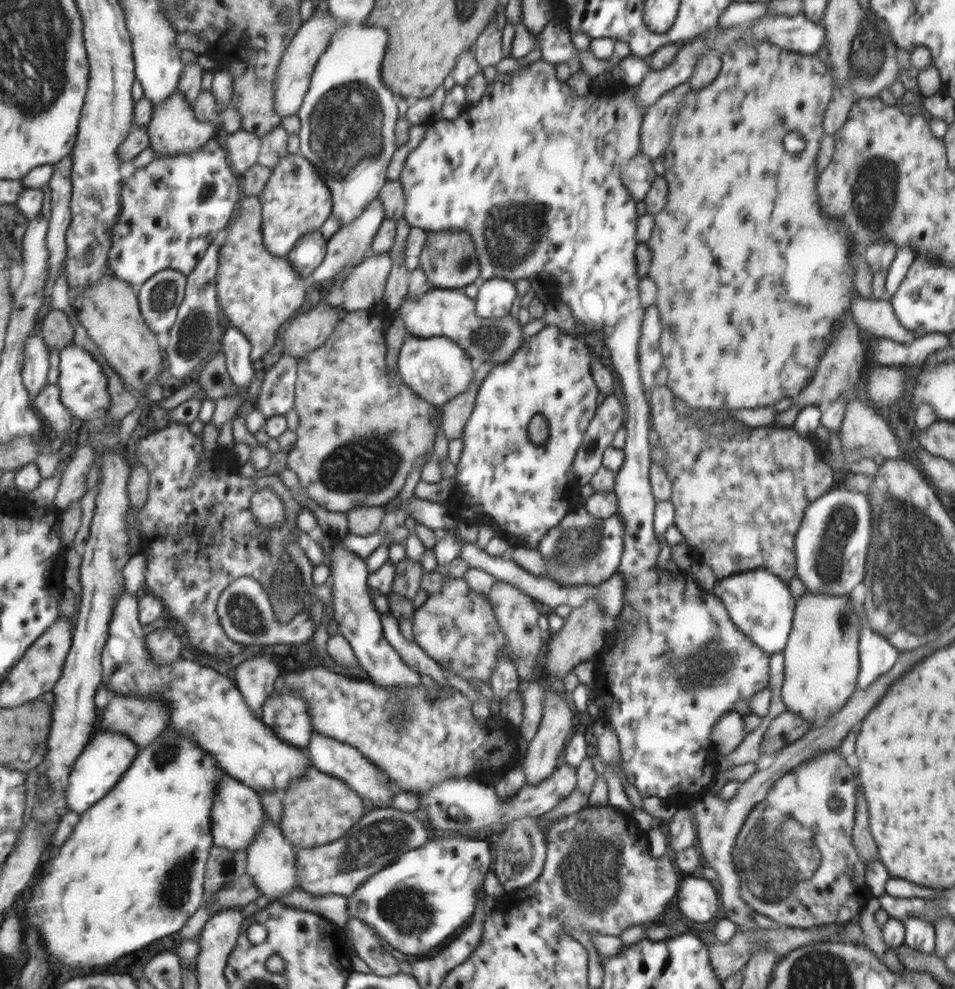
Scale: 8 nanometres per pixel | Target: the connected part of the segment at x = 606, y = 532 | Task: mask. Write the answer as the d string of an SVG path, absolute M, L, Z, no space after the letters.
M584 506L565 514L559 525L549 529L535 546L545 563L546 577L561 586L599 585L618 568L623 550L623 521L617 510L607 518L595 521Z

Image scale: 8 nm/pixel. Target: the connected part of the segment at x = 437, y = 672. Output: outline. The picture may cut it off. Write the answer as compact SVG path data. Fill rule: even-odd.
M389 611L379 614L379 621L383 626L385 641L397 652L399 659L403 660L408 667L413 668L417 674L430 676L437 686L451 692L452 687L443 677L443 672L439 669L437 663L428 658L425 652L422 652L414 642L403 638L403 635L399 633L398 621L392 617Z

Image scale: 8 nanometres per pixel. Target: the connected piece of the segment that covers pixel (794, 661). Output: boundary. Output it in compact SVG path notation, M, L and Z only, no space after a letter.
M804 594L794 600L794 610L788 638L783 648L783 679L780 698L786 711L811 722L811 728L823 725L843 707L851 692L855 692L857 676L857 636L859 626L865 623L863 615L854 610L851 599L829 594Z

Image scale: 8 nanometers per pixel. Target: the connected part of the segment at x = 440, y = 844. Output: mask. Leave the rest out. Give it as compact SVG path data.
M461 837L426 840L420 847L409 849L393 862L365 877L349 896L348 914L370 926L377 936L403 954L427 952L465 926L469 918L473 918L476 894L479 889L483 890L481 880L487 872L487 866L491 864L489 854L491 850L487 840L461 840Z

